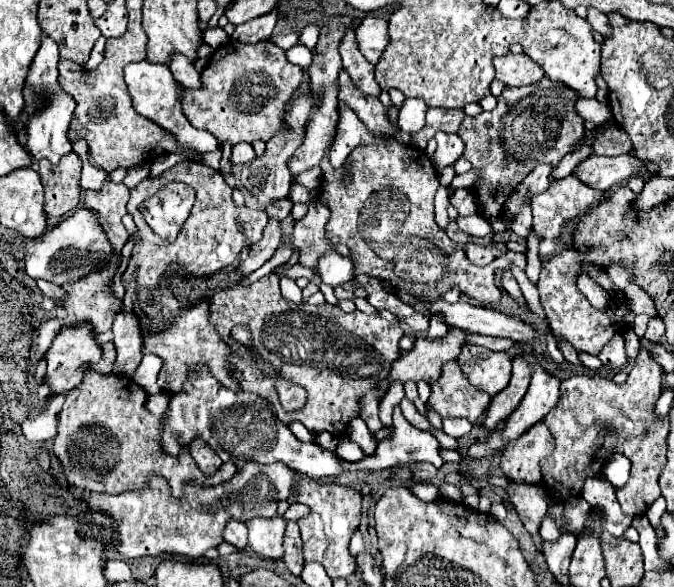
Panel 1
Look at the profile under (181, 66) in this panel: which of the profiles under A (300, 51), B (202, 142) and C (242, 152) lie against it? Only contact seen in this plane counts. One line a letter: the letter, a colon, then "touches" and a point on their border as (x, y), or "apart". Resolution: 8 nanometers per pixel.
A: apart
B: touches (171, 73)
C: apart

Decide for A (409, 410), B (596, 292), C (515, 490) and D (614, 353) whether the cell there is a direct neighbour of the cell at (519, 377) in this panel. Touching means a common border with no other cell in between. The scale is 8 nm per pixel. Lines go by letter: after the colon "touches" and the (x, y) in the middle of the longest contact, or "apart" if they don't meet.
A: apart
B: apart
C: apart
D: apart

